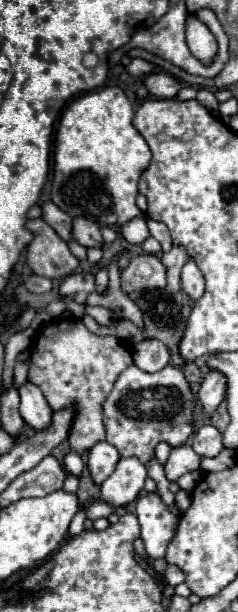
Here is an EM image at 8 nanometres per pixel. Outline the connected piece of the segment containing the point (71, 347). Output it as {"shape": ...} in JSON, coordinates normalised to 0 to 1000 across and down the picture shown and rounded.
{"shape":[[[248,520],[164,539],[155,556],[122,569],[122,624],[164,631],[206,663],[248,673],[282,660],[315,660],[315,693],[282,712],[298,735],[349,742],[408,722],[441,719],[433,654],[458,647],[500,611],[559,595],[550,565],[492,549],[399,549],[332,520]]]}

